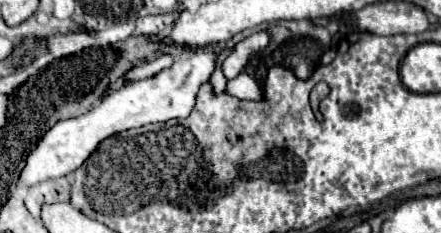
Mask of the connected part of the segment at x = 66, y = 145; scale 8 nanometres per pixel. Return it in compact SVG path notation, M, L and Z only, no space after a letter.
M209 51L183 55L169 69L163 69L151 79L141 79L127 87L111 91L111 95L97 103L89 113L55 123L55 127L51 127L51 131L47 131L47 135L39 139L35 151L31 151L31 155L27 157L27 163L19 175L19 187L31 187L41 181L73 173L109 135L115 135L131 127L141 127L147 123L165 123L169 119L187 117L195 105L195 95L199 87L209 81L213 67L215 55Z

